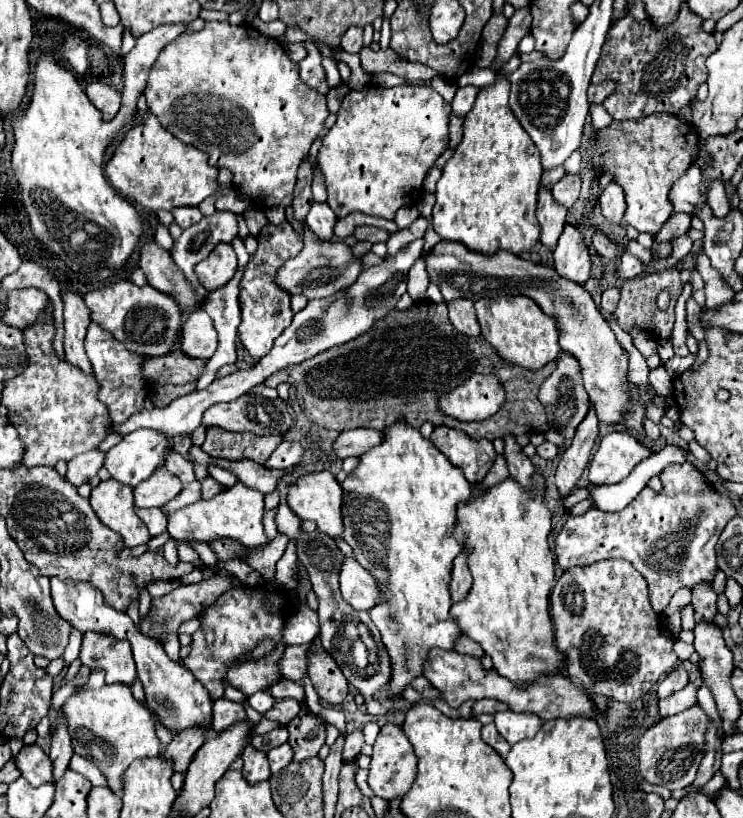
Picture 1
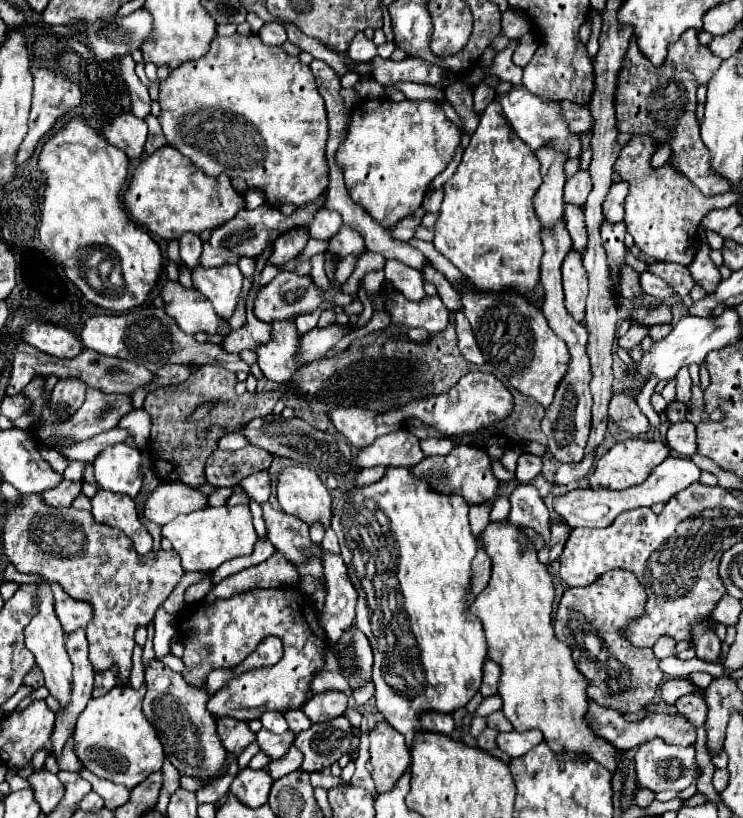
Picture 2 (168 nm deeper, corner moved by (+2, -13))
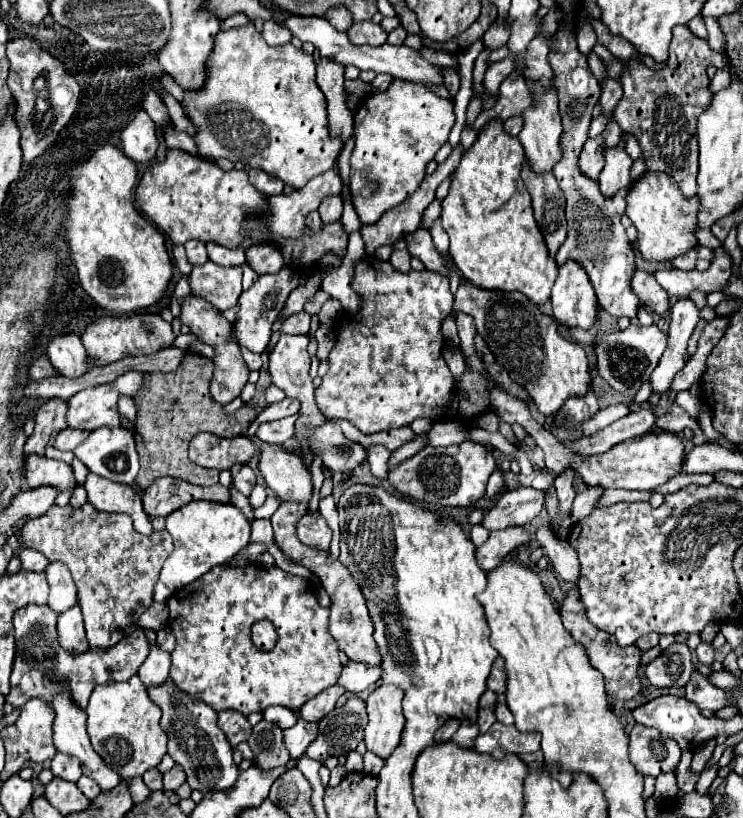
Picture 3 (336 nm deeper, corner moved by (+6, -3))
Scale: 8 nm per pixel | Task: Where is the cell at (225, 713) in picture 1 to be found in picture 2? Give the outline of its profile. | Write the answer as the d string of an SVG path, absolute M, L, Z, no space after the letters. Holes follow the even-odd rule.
M229 716L217 718L217 734L229 754L241 754L255 740L255 734L249 730L247 722Z

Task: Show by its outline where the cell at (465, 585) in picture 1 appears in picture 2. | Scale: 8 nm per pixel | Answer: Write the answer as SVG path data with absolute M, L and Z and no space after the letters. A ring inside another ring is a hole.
M477 550L471 562L471 596L477 596L489 582L491 576L491 562L485 550Z

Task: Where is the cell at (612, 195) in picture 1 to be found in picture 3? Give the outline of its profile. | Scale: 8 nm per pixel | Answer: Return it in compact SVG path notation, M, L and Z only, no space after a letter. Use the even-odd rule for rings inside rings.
M623 146L605 149L605 166L599 175L598 183L603 196L615 196L621 188L631 184L631 156Z

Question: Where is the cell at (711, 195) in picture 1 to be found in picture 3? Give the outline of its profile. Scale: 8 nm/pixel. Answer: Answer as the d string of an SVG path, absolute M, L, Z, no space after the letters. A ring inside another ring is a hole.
M675 26L669 60L663 70L651 70L635 58L627 62L621 78L623 98L613 112L621 130L637 138L647 170L669 174L685 198L693 198L697 192L697 118L713 98L707 78L709 66L725 68L725 54L711 50L711 46L697 38L687 26Z

